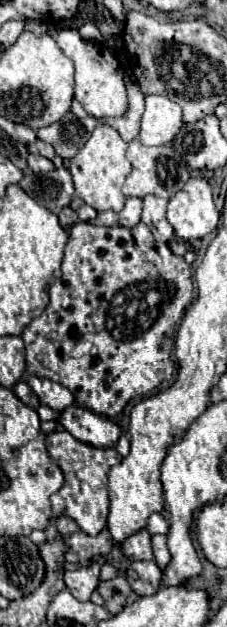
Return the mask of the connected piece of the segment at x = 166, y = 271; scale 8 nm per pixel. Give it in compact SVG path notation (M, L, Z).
M77 222L71 232L69 232L69 242L65 246L65 258L63 258L63 276L59 280L53 282L53 286L49 288L49 306L43 310L43 314L39 318L35 318L21 334L23 342L25 342L25 360L27 360L27 374L33 376L41 376L41 378L49 378L55 380L59 384L63 384L73 396L75 402L83 408L89 408L101 416L107 418L115 418L131 400L147 396L151 390L155 390L161 382L171 380L171 376L175 374L175 362L171 360L173 354L173 346L175 346L175 332L179 326L179 320L185 316L187 306L195 300L195 292L193 292L193 282L191 282L191 268L189 264L183 260L183 256L177 256L171 252L171 248L167 244L159 244L153 236L153 232L147 228L147 224L139 222L135 228L123 228L123 226L115 226L115 228L107 228L107 226L93 226L89 222Z

